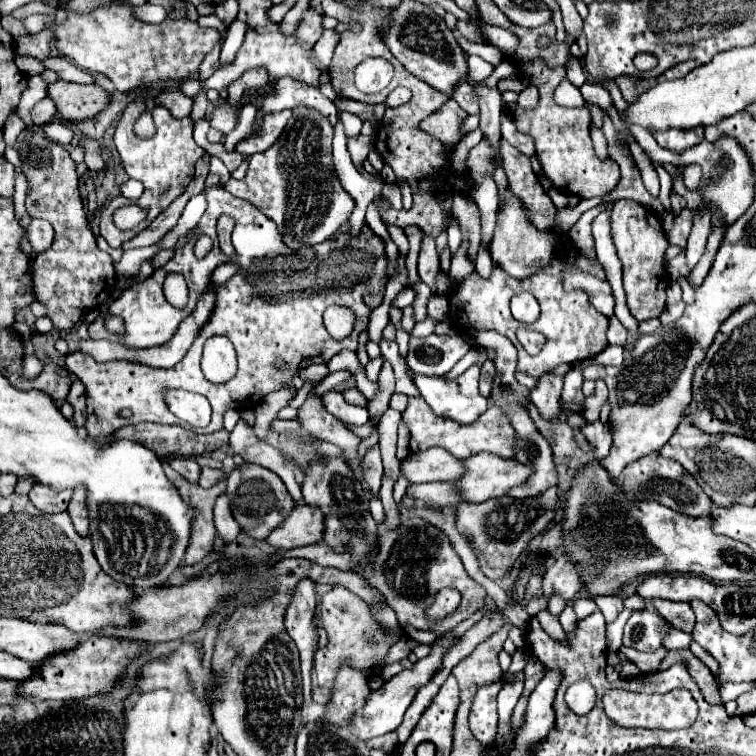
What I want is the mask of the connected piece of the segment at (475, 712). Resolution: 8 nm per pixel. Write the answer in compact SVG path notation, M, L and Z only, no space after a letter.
M503 674L495 682L481 686L473 696L471 714L469 714L469 728L471 728L473 736L485 746L489 746L495 738L495 732L497 732L497 692L503 688L503 684L509 678L511 676Z

